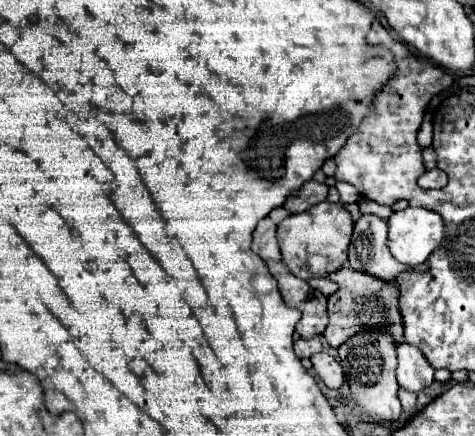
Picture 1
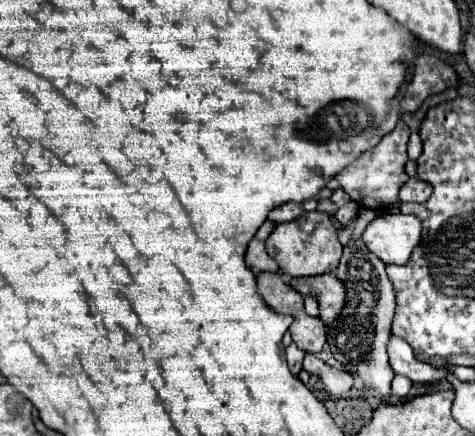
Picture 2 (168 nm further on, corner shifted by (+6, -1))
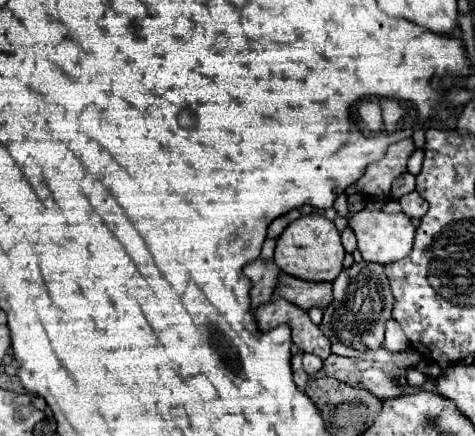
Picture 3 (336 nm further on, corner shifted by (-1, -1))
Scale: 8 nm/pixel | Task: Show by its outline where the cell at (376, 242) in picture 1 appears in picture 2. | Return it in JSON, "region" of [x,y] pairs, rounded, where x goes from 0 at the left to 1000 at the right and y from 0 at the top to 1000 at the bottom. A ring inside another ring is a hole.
{"region":[[[762,546],[737,550],[724,564],[724,583],[707,633],[724,647],[733,670],[733,702],[716,729],[691,748],[691,794],[703,821],[724,839],[728,853],[741,853],[745,867],[758,867],[766,881],[766,904],[813,922],[821,908],[821,876],[829,853],[817,835],[817,780],[821,780],[821,739],[834,706],[834,674],[825,647],[813,633],[813,606],[783,578],[775,578]]]}

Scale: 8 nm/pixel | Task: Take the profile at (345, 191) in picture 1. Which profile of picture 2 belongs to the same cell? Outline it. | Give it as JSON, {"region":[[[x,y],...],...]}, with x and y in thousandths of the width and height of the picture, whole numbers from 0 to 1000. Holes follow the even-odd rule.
{"region":[[[737,463],[737,468],[720,472],[720,477],[712,477],[712,486],[703,491],[703,500],[707,500],[716,514],[728,518],[728,514],[749,495],[749,482],[754,482],[754,472],[749,472],[745,463]]]}

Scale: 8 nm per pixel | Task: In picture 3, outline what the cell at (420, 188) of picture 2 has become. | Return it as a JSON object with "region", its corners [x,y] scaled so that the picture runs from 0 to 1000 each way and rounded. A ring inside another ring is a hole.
{"region":[[[878,440],[853,445],[853,450],[840,459],[840,468],[844,468],[848,486],[853,486],[857,495],[865,495],[865,500],[891,500],[891,491],[895,491],[899,477],[903,477],[903,468],[899,468]]]}

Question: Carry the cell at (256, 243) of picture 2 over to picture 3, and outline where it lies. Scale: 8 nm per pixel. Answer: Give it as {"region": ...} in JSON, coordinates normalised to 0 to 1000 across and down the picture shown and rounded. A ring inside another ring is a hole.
{"region":[[[537,596],[516,615],[516,633],[528,642],[528,706],[545,706],[545,697],[562,697],[575,683],[575,665],[583,656],[587,615],[579,601]]]}

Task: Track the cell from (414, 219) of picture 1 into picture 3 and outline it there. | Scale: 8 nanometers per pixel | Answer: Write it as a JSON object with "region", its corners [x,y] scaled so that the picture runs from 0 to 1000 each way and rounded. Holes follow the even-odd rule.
{"region":[[[760,482],[752,491],[743,491],[731,514],[739,518],[752,560],[756,560],[756,578],[764,587],[768,601],[798,601],[798,606],[819,606],[832,596],[853,592],[865,569],[869,569],[869,546],[874,546],[874,518],[869,509],[844,486],[844,491],[815,491],[806,482]]]}

